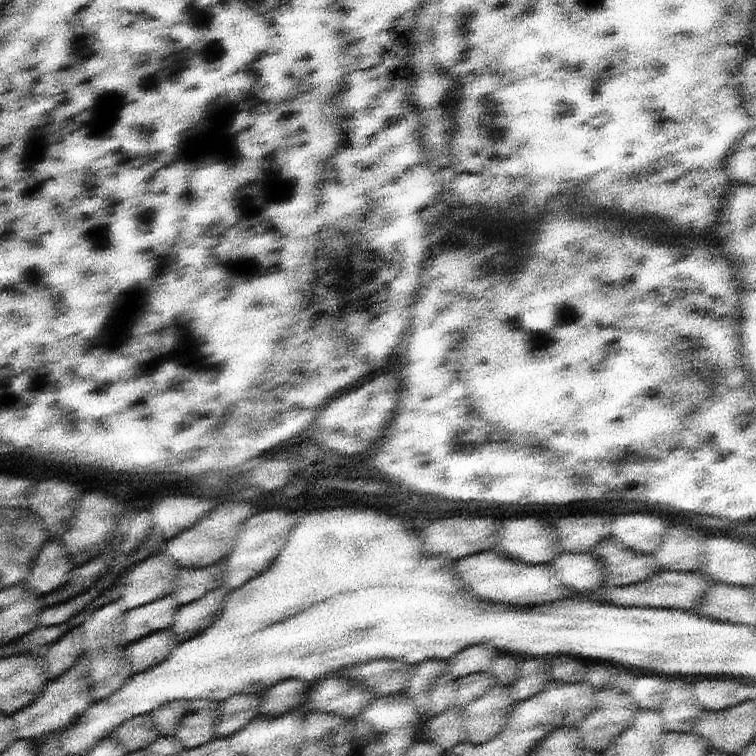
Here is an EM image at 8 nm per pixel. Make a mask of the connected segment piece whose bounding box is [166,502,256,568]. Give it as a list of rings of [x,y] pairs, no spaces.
[[[246,502],[218,504],[218,508],[214,512],[210,512],[204,520],[196,522],[182,536],[168,540],[166,550],[170,552],[170,556],[174,556],[182,567],[204,568],[204,566],[212,566],[220,558],[227,557],[226,550],[234,544],[236,534],[242,530],[244,522],[254,513],[256,513],[256,508],[252,504],[246,504]]]

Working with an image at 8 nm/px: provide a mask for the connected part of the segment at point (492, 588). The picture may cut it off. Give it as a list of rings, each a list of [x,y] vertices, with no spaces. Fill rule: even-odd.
[[[497,550],[482,551],[461,558],[456,564],[456,572],[462,582],[468,578],[468,588],[476,592],[478,598],[484,596],[484,600],[490,600],[496,604],[513,607],[540,606],[554,600],[570,598],[575,594],[574,590],[566,588],[558,580],[556,570],[550,566],[549,562],[536,565],[526,564]]]

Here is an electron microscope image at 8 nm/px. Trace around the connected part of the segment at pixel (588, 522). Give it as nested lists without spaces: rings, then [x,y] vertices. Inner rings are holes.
[[[566,516],[554,522],[558,545],[564,553],[592,553],[604,539],[610,537],[610,524],[594,516]]]

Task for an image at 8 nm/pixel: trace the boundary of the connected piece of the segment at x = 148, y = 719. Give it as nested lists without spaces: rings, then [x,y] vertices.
[[[152,713],[138,716],[130,720],[124,728],[116,731],[118,740],[126,744],[130,750],[142,750],[156,742],[156,738],[162,738],[163,734],[158,730],[156,722],[152,720]]]

